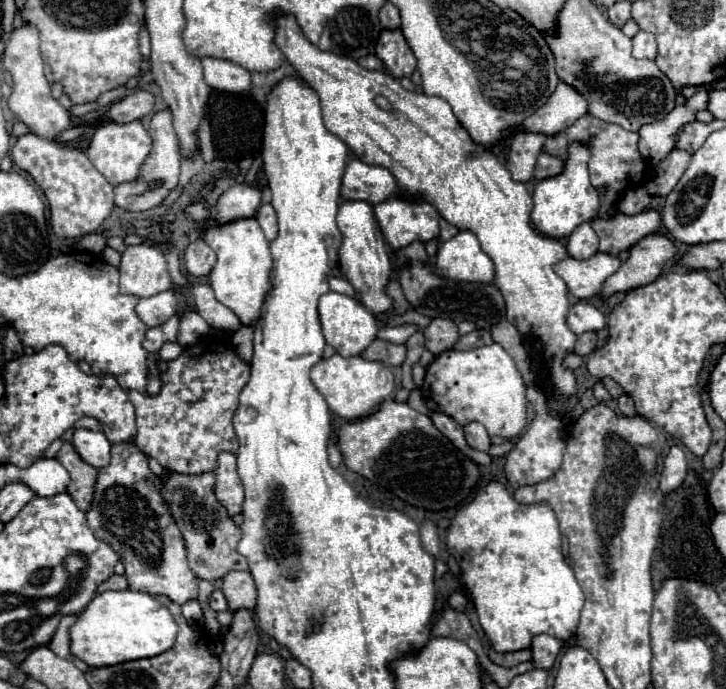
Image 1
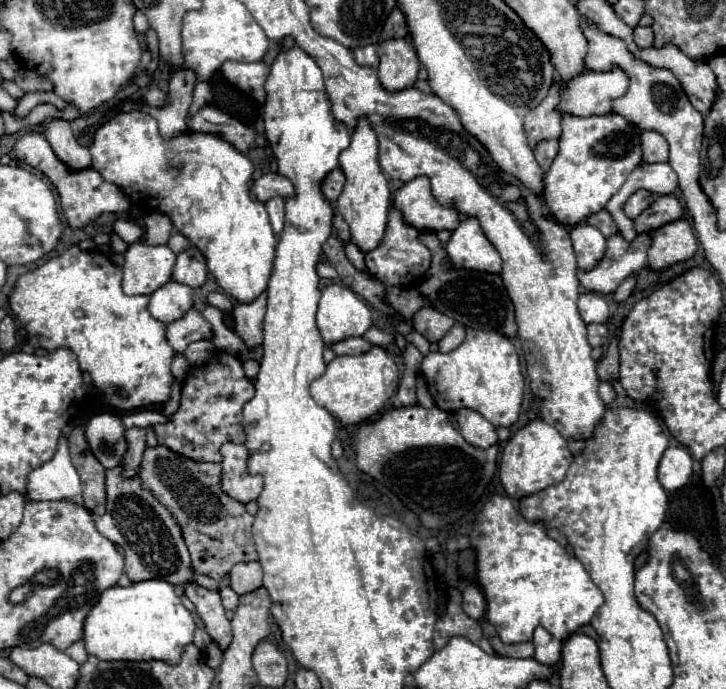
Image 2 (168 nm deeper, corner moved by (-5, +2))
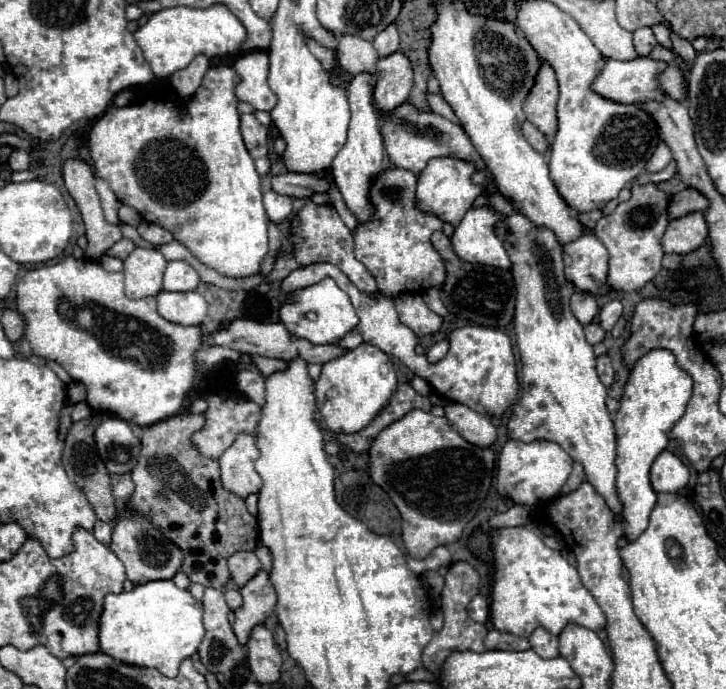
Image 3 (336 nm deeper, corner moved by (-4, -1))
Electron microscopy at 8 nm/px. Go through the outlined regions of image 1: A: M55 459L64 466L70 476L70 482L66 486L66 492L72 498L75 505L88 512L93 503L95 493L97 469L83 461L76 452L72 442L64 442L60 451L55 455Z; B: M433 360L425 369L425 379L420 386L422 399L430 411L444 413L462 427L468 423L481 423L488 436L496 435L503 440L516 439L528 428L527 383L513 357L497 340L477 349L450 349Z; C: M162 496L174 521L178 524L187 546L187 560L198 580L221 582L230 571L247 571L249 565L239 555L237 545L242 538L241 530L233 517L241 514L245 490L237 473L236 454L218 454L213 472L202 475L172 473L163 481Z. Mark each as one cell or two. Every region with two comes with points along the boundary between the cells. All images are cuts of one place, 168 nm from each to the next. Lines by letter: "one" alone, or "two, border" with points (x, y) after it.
A: one
B: one
C: two, border (213, 472), (214, 496), (232, 518)

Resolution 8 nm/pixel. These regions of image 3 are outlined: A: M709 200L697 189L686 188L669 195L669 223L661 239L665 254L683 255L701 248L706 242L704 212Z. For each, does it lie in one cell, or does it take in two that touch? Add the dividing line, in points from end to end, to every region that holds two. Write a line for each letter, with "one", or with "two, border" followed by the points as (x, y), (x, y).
A: two, border (702, 213), (694, 211), (669, 221)

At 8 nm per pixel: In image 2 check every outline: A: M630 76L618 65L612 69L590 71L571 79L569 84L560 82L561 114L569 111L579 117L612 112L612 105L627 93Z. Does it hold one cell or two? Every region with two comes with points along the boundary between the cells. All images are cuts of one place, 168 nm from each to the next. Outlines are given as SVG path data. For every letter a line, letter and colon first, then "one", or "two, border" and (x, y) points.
A: one

